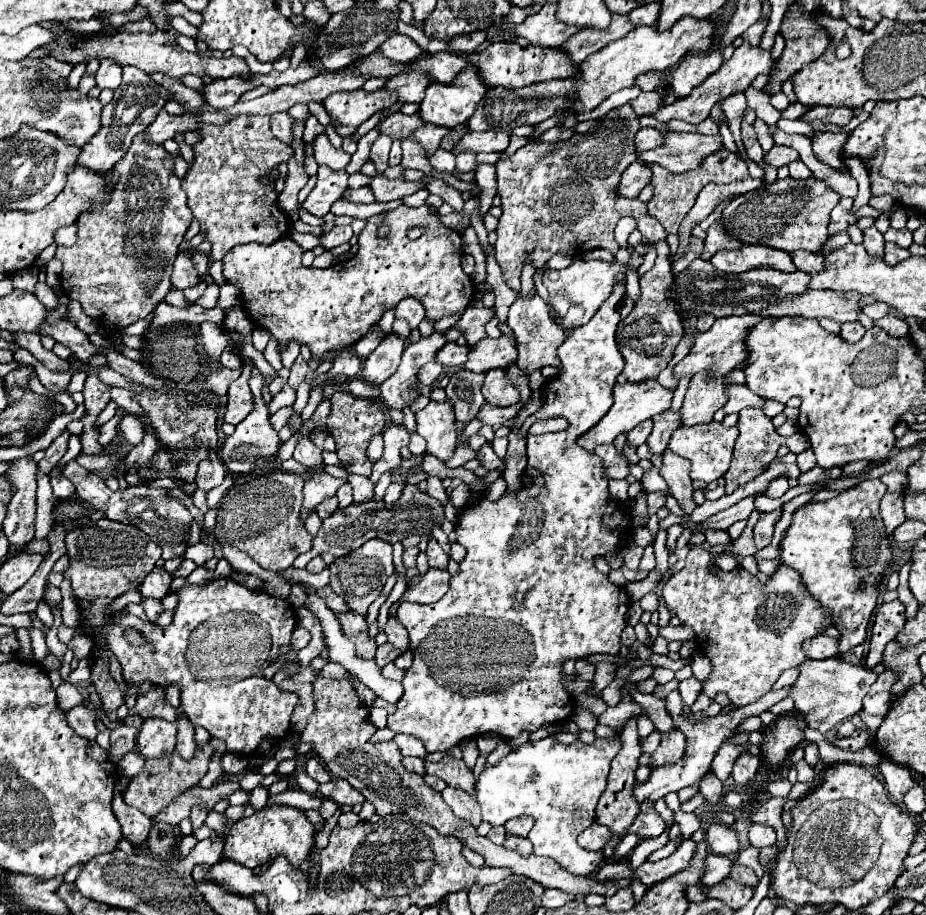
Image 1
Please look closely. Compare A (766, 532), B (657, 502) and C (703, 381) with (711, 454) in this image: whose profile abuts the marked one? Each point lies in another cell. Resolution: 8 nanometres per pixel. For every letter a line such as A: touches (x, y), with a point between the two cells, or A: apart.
A: apart
B: apart
C: touches (696, 424)

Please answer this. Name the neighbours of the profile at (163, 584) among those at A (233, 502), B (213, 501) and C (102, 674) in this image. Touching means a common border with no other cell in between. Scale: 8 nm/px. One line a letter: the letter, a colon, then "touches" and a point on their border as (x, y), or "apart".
A: apart
B: apart
C: touches (146, 577)

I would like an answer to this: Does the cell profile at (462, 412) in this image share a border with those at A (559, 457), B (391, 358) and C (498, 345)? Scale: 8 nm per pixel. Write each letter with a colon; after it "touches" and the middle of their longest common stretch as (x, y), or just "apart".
A: apart
B: apart
C: touches (472, 371)

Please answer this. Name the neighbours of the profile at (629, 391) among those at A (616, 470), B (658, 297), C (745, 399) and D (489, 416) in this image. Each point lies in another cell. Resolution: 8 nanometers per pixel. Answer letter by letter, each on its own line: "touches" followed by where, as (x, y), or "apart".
A: touches (601, 444)
B: touches (642, 380)
C: apart
D: apart

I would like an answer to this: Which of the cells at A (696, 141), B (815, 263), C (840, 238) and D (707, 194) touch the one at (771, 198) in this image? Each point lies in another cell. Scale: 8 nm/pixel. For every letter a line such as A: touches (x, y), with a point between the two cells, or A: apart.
A: apart
B: touches (806, 250)
C: touches (824, 243)
D: touches (747, 192)

